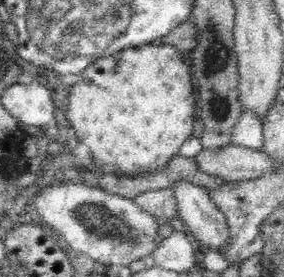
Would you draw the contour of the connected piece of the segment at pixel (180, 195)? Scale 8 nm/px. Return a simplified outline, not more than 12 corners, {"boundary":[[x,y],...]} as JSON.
{"boundary":[[170,181],[177,216],[206,249],[227,247],[226,221],[205,188]]}

